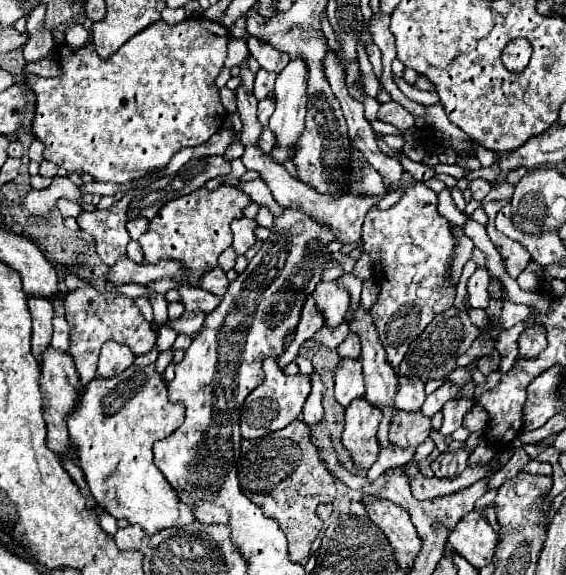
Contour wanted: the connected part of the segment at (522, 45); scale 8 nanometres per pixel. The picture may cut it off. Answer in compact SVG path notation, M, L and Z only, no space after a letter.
M517 38L503 48L503 64L509 70L521 72L529 64L529 40Z

